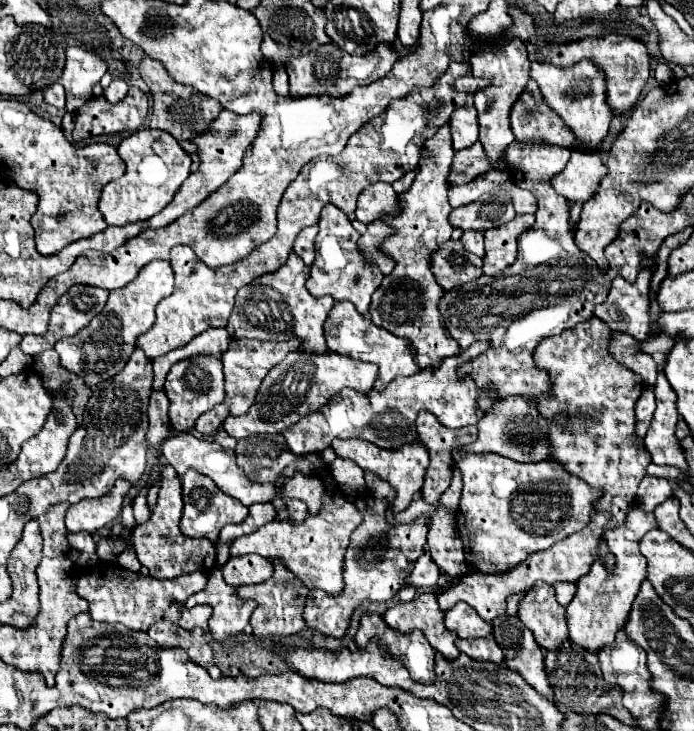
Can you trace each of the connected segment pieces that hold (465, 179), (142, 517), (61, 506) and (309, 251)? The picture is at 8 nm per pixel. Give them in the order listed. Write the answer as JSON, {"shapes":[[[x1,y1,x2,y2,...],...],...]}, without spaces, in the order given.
{"shapes":[[[474,143,472,147,458,151,452,159,450,173,448,173,448,183,450,185,464,185,470,183,474,177,490,171,488,159,484,159,484,149,480,143]],[[138,493,134,499,134,517,137,524,143,524,150,519,150,511,146,505,146,493]],[[58,503,50,507,44,515,40,515,40,531,44,537,44,555,46,557,60,557,70,553,70,545,66,539,66,525,64,525,64,515,70,503]],[[318,225,312,227,304,227,304,231,298,233,296,243,294,243,294,251,304,259,306,265,312,265,314,259,314,237,318,233]]]}

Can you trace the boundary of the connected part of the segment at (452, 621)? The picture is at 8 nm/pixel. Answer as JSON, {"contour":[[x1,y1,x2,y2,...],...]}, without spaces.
{"contour":[[456,603,452,609,446,611,444,625,450,631,456,631,460,639,476,639,476,637,488,637,492,633,492,625,466,603]]}

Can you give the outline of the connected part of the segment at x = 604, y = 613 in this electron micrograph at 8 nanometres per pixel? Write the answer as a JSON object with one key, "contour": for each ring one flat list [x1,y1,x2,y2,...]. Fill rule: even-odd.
{"contour":[[636,507,628,513,628,519,622,527,604,531,608,551,614,555,614,569,610,571,602,559,596,559,594,565,590,567,590,573,576,583,578,585,576,597,566,607,572,643,580,643,582,647,588,647,588,651,596,653,600,647,614,641,616,631,628,619,632,601,640,591,640,583,646,579,646,559,640,553,638,543,654,527,656,527,654,513,646,513,640,507]]}

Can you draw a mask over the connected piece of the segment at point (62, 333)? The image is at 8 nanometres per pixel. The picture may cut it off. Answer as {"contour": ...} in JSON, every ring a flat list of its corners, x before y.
{"contour":[[72,285,58,301,56,305,50,309,50,325,48,325,48,333,44,337,36,337,36,335,26,335,22,337,20,349,32,357,36,357,38,353,42,353,44,349,52,349,60,339,64,337,72,337,76,335,80,329,84,329,106,305,108,301,108,291,102,287,90,287,90,285]]}

